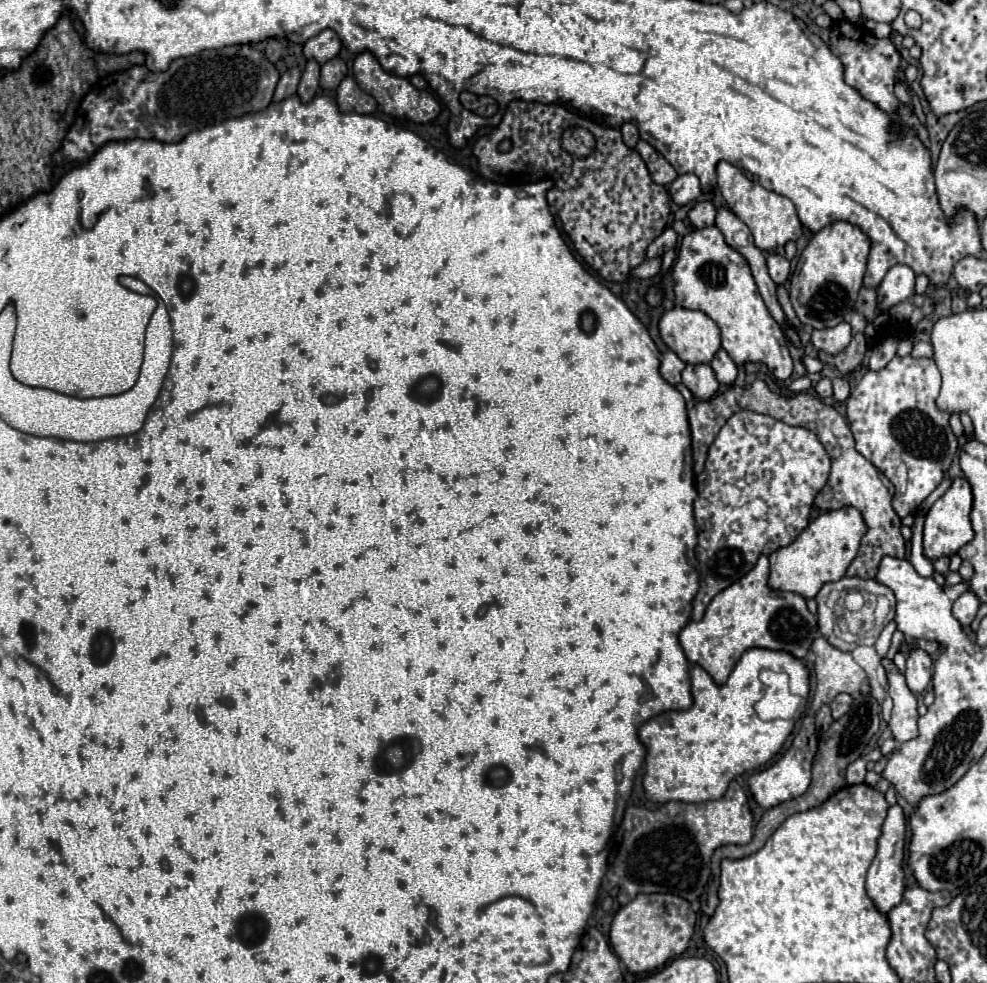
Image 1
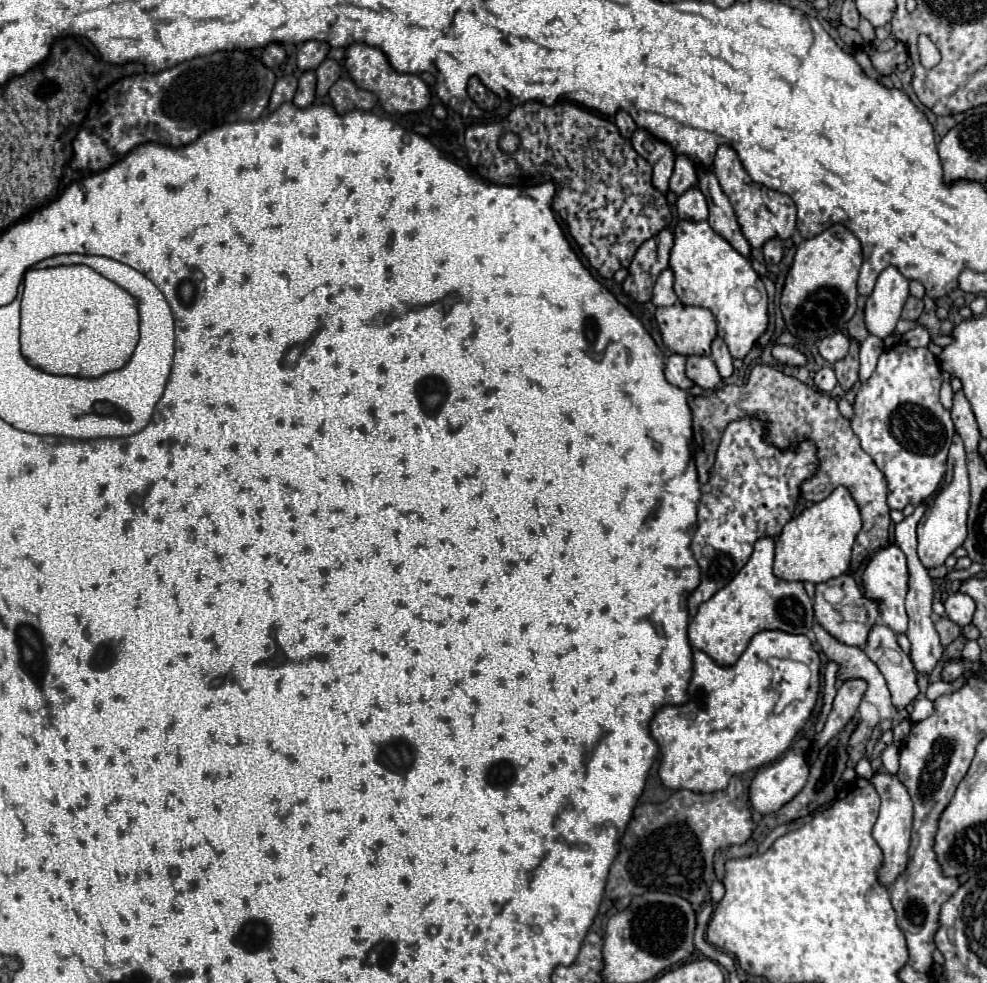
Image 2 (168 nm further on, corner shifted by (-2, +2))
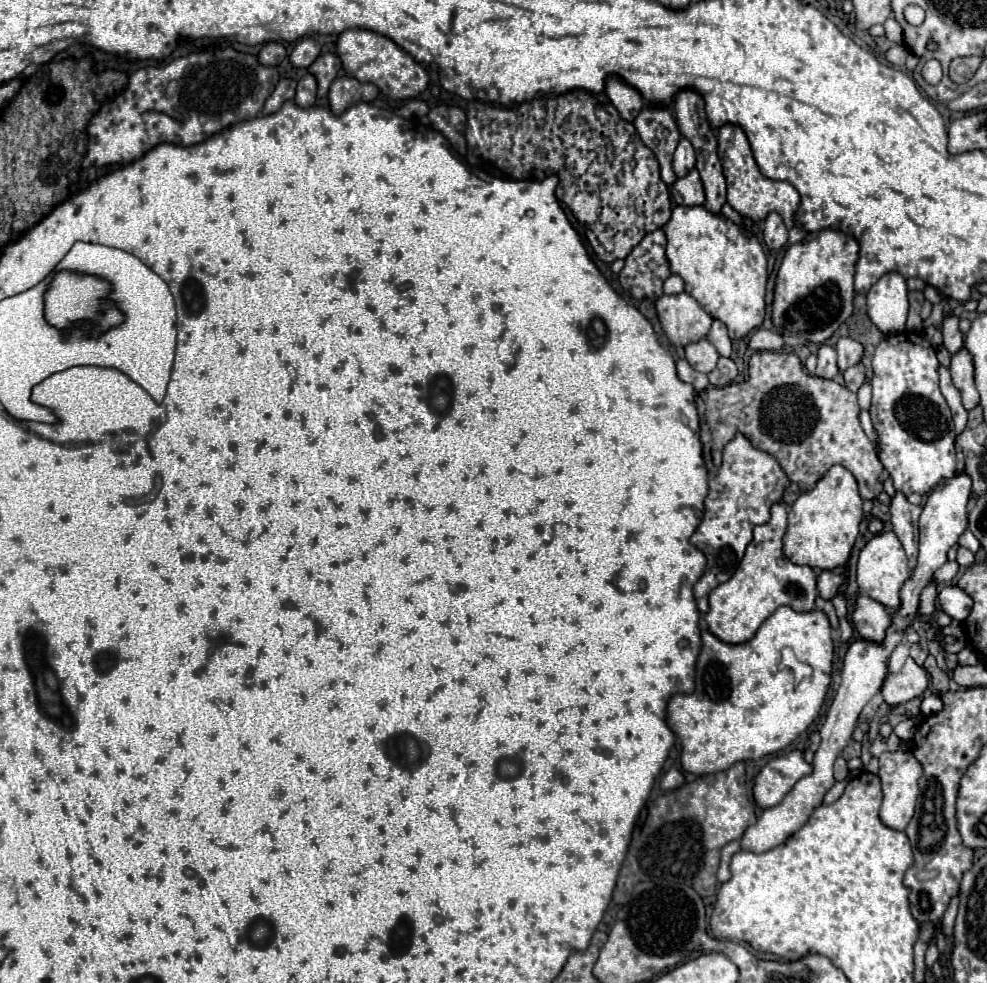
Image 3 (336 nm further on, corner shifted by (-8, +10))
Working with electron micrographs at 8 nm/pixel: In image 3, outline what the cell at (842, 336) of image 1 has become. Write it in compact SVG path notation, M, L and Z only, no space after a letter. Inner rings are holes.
M840 338L836 344L836 352L840 372L844 372L844 368L850 368L852 364L858 364L862 358L862 346L852 338Z

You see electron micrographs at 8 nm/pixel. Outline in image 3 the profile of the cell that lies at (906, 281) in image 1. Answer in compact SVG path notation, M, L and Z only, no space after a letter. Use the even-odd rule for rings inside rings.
M898 272L884 274L868 292L868 316L884 334L900 334L906 330L908 286Z

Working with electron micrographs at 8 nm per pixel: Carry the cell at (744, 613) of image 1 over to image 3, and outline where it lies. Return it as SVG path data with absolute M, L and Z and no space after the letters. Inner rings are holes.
M774 504L772 506L772 518L766 524L760 524L754 528L754 540L748 544L746 548L746 556L742 558L738 570L734 572L734 576L720 584L718 588L714 588L710 592L710 610L706 612L704 620L708 624L708 630L722 642L726 644L744 644L748 640L754 638L756 630L760 628L760 624L780 606L790 606L796 612L812 612L814 610L814 602L818 598L816 592L816 576L812 572L810 566L796 566L790 560L784 558L782 554L782 536L786 532L786 510L782 504Z

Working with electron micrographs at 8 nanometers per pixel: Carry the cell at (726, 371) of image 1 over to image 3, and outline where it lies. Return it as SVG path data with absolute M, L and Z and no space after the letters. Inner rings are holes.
M714 320L712 328L710 328L710 334L708 334L706 338L708 338L708 342L718 350L720 356L730 358L730 354L732 354L732 340L730 340L730 336L728 336L726 326L720 324L720 320Z

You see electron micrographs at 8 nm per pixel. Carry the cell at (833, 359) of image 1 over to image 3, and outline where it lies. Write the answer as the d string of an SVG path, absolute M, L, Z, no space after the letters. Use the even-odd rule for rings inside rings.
M858 362L856 366L846 368L842 374L844 374L844 380L846 380L846 388L856 392L860 388L860 384L864 382L864 364Z

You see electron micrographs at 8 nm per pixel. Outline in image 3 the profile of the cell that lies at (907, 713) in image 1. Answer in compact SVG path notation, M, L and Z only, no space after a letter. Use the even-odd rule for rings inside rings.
M858 596L852 622L864 640L882 642L886 638L886 630L892 624L892 618L880 602L868 596Z

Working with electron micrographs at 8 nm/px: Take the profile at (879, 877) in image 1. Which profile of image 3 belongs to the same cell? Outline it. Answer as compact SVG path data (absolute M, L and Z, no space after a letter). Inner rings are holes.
M884 752L880 756L880 772L882 780L882 792L884 792L884 802L880 808L880 820L884 826L892 830L904 830L908 822L914 816L914 806L918 798L918 776L920 776L920 764L916 764L916 758L912 752Z

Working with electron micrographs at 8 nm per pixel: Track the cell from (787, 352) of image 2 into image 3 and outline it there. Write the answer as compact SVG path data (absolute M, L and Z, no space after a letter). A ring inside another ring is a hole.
M756 330L752 336L750 336L750 342L748 346L752 350L782 350L784 346L784 338L778 334L778 332L772 332L772 330Z

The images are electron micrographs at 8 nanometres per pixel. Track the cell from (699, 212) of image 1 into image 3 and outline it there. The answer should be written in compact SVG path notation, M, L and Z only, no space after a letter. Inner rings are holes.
M696 170L688 172L688 176L678 178L672 188L670 194L674 198L676 204L680 206L702 206L704 204L704 186L700 180L700 174Z

